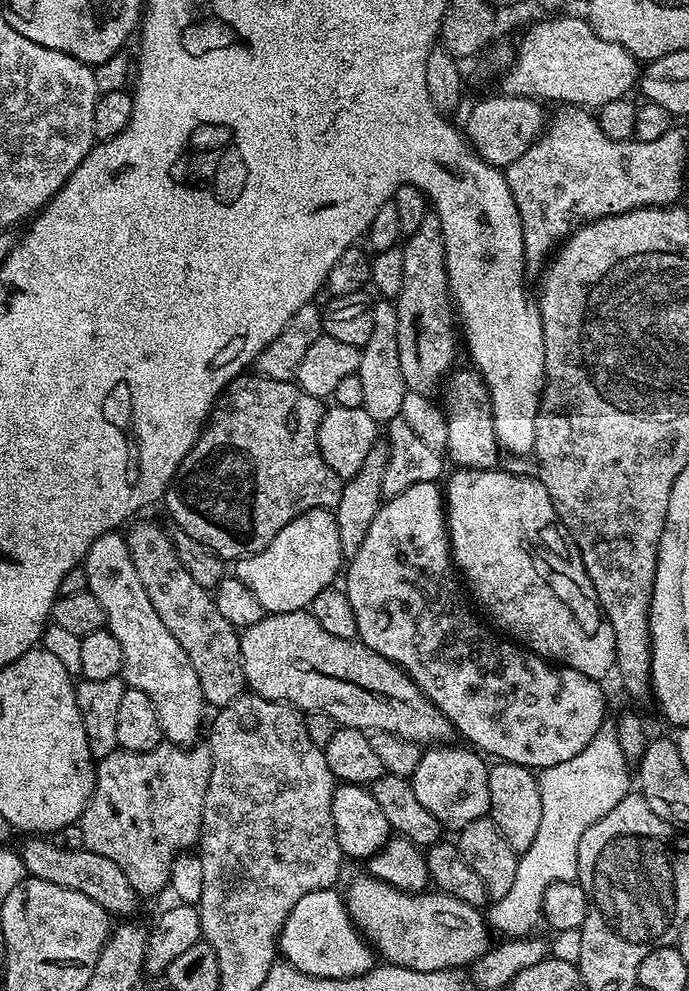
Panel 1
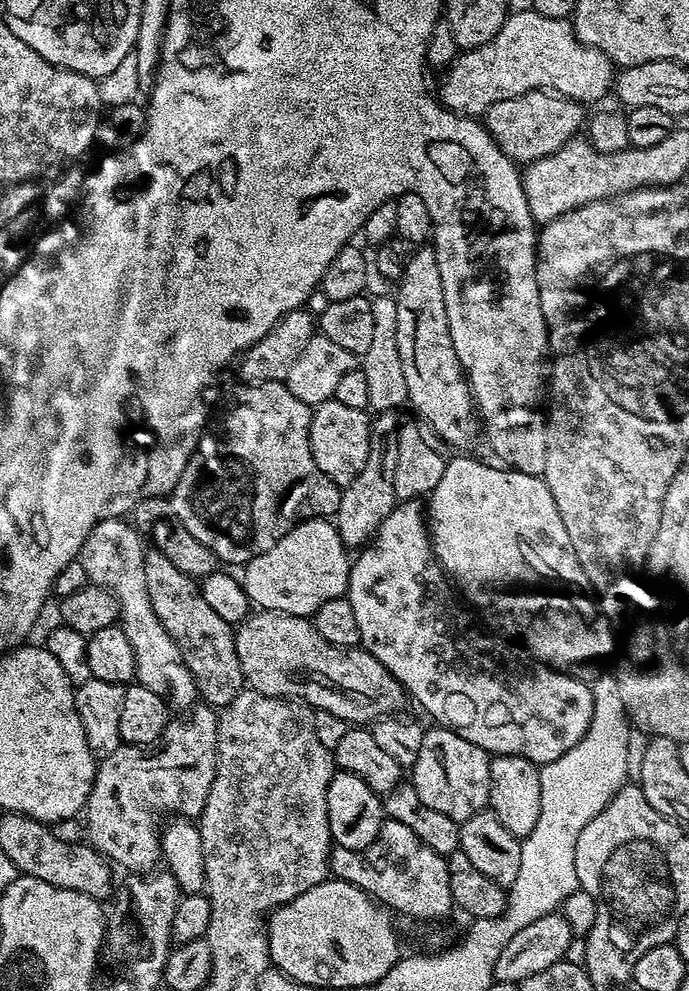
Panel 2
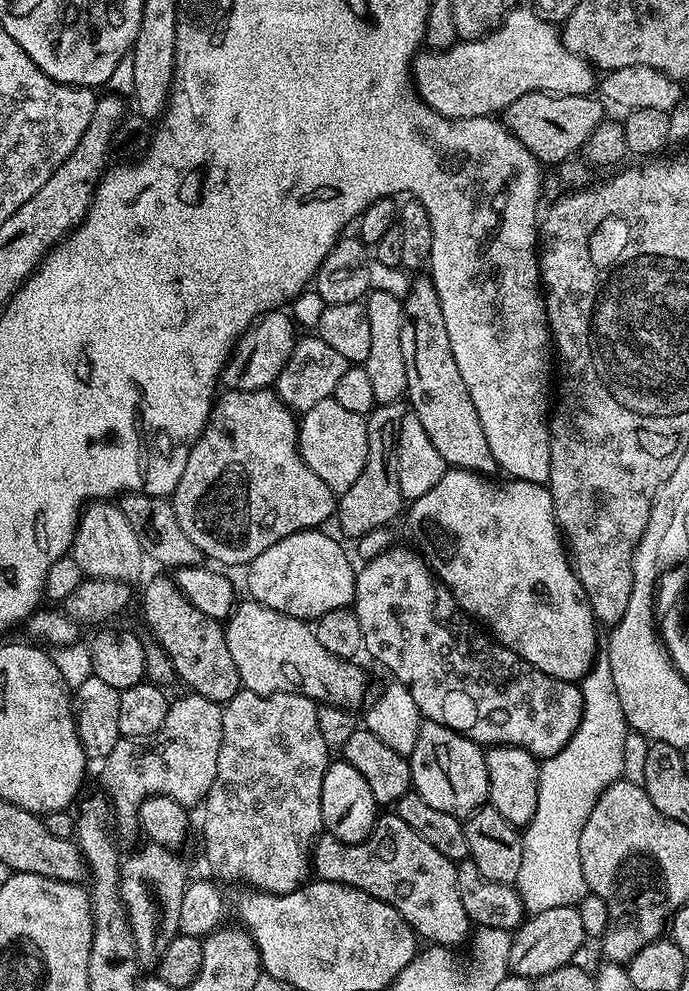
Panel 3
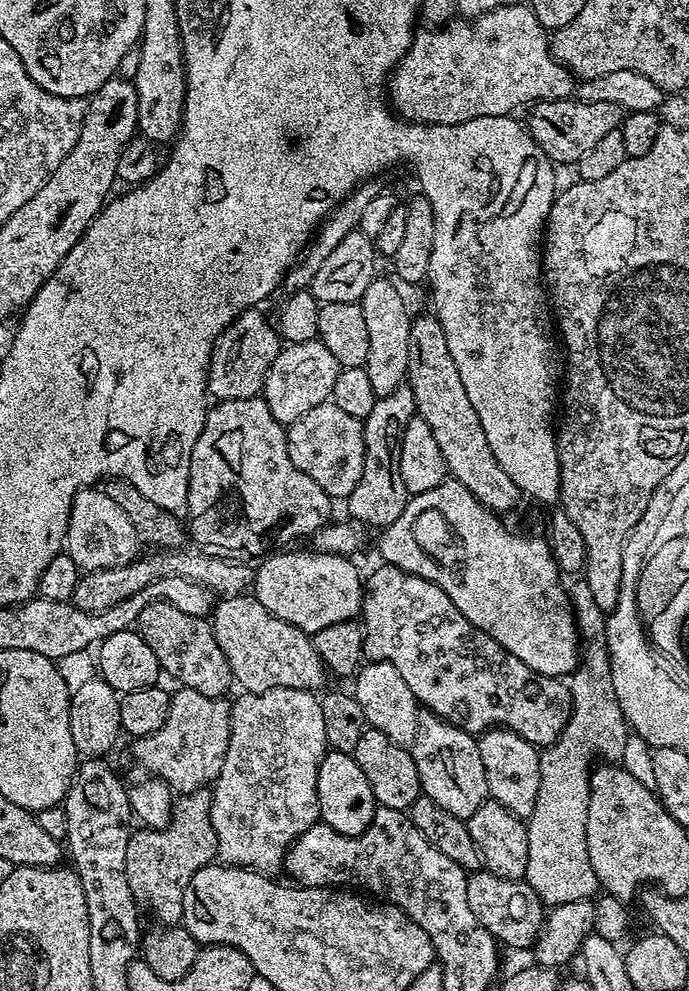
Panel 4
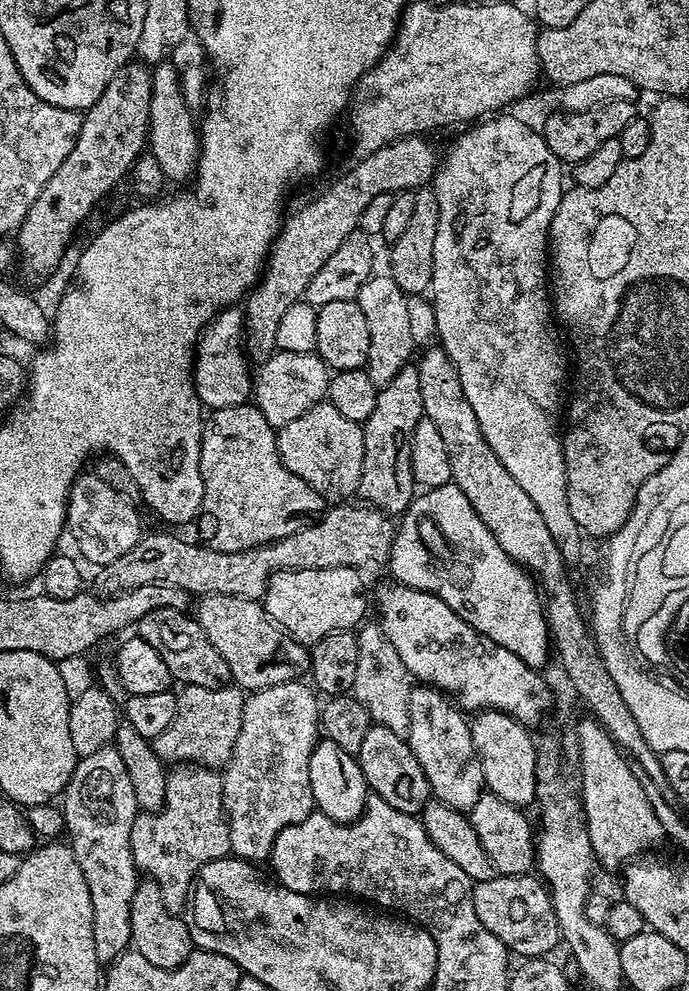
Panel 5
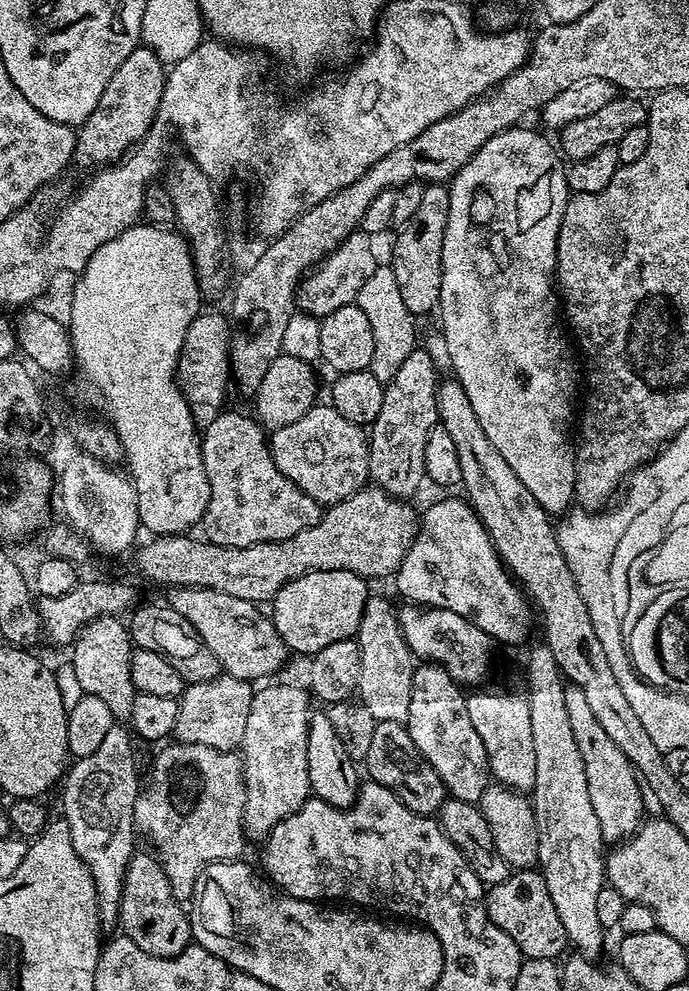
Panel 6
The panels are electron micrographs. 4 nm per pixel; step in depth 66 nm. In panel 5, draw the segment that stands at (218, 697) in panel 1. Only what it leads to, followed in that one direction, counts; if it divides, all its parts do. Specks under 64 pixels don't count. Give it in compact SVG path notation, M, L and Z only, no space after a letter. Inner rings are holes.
M173 608L150 610L150 614L140 619L138 634L146 642L150 642L150 646L154 646L158 654L162 654L162 662L166 662L173 681L181 685L223 688L232 680L226 658L222 658L222 654L214 650L210 638L206 638L204 627L188 612L179 612Z

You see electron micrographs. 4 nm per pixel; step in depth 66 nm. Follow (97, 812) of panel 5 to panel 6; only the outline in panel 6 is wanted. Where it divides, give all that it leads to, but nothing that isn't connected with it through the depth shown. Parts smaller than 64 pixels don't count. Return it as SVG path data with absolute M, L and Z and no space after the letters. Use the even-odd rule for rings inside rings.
M113 726L110 734L106 734L104 741L98 745L98 750L89 756L79 757L67 769L62 780L62 819L70 826L70 842L74 850L78 850L78 858L86 862L90 878L94 878L100 927L104 930L117 927L122 886L138 841L134 806L142 791L142 780L140 784L140 772L136 769L136 752L132 749L131 739L133 737L127 727Z

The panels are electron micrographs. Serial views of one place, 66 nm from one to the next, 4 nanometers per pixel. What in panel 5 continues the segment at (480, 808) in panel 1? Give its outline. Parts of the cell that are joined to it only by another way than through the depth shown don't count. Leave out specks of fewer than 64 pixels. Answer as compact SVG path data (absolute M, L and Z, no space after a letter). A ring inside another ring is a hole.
M413 687L410 694L410 726L406 739L414 758L418 758L418 766L422 766L430 782L433 797L451 808L471 810L486 789L482 762L474 750L472 730L465 713L449 697L443 695L439 688Z

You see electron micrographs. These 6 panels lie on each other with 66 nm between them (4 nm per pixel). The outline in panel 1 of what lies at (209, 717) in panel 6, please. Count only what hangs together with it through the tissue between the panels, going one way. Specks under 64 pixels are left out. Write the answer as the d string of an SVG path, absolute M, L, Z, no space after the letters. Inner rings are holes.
M161 742L154 750L149 752L126 752L117 750L108 756L99 757L96 764L96 785L92 791L92 797L88 800L88 805L84 807L84 814L80 817L78 823L82 826L84 835L84 847L89 848L94 854L102 854L102 858L110 858L110 862L118 862L134 890L141 897L147 898L155 892L165 891L169 887L171 878L171 864L180 853L187 853L199 841L200 828L202 826L202 814L204 813L204 799L206 790L210 786L210 774L212 773L212 751L207 743L200 742L195 746L181 746Z

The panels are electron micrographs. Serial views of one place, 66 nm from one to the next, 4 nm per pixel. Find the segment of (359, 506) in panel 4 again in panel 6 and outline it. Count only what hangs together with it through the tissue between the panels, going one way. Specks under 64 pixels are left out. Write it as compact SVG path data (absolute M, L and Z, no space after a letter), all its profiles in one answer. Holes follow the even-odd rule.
M423 348L412 351L394 378L385 383L381 413L368 428L368 475L371 483L387 496L411 501L420 483L425 483L426 438L430 438L430 430L437 427L440 419L437 387L436 364Z

